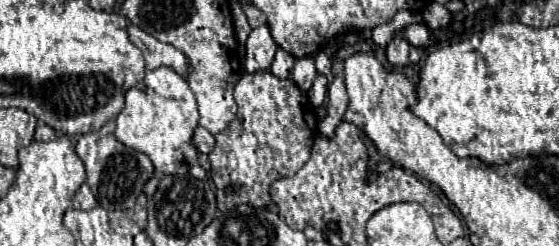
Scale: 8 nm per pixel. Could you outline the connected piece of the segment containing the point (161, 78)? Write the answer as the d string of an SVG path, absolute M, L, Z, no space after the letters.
M167 66L147 70L143 82L143 90L129 88L125 92L125 108L117 116L115 136L123 144L147 154L157 172L185 176L197 162L197 150L191 144L191 136L199 120L195 94L187 86L185 76Z

